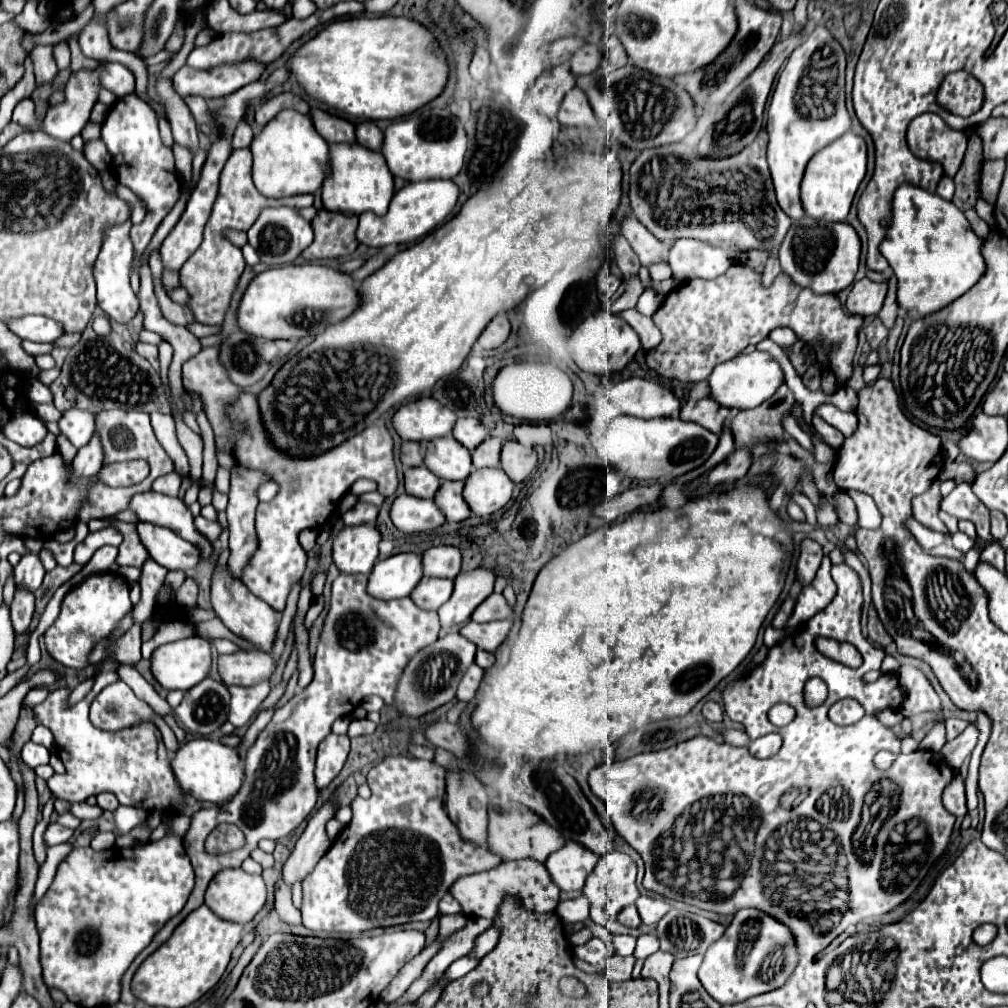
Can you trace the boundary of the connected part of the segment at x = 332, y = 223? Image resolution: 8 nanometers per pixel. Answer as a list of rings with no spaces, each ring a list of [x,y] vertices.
[[[319,209],[311,225],[313,225],[315,241],[301,253],[305,261],[347,257],[359,245],[355,239],[357,217],[353,215],[329,213],[327,209]]]

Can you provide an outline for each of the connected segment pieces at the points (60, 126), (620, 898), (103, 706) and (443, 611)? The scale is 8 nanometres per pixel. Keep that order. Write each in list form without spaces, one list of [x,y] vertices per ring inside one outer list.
[[[99,61],[95,69],[75,71],[65,85],[65,101],[51,105],[43,119],[43,131],[55,139],[71,141],[73,135],[79,135],[85,123],[89,121],[89,113],[97,103],[101,89],[101,69],[107,61]]]
[[[609,851],[605,857],[599,859],[595,873],[605,883],[609,897],[605,909],[611,919],[615,919],[623,907],[637,901],[637,885],[635,885],[637,865],[629,855],[621,851]]]
[[[121,679],[113,685],[107,685],[93,701],[91,705],[91,715],[89,715],[91,723],[97,727],[97,729],[103,729],[103,731],[121,731],[125,727],[133,727],[133,725],[139,725],[139,723],[153,723],[159,731],[161,731],[161,737],[163,737],[163,743],[167,747],[167,755],[173,757],[179,743],[173,735],[173,731],[169,729],[169,725],[163,721],[161,715],[157,715],[145,701],[141,701],[139,697],[135,697],[135,693],[129,689],[129,685],[125,685]]]
[[[473,569],[455,577],[455,589],[447,603],[439,607],[439,619],[443,627],[465,625],[471,619],[475,607],[493,593],[497,575],[491,569]]]

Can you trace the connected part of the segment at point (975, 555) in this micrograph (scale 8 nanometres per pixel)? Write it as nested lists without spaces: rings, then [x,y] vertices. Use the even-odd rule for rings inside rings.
[[[975,546],[965,554],[963,564],[966,570],[968,570],[969,572],[974,571],[981,552],[982,552],[981,547]]]

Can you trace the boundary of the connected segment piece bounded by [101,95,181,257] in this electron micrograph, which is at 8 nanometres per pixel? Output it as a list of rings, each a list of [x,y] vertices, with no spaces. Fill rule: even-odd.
[[[125,95],[113,103],[101,125],[101,139],[105,141],[113,157],[117,179],[123,185],[127,185],[133,193],[143,197],[147,203],[148,212],[144,220],[131,228],[135,257],[143,257],[155,229],[159,227],[163,217],[175,207],[181,195],[181,179],[175,169],[173,153],[161,143],[155,111],[137,95]]]

